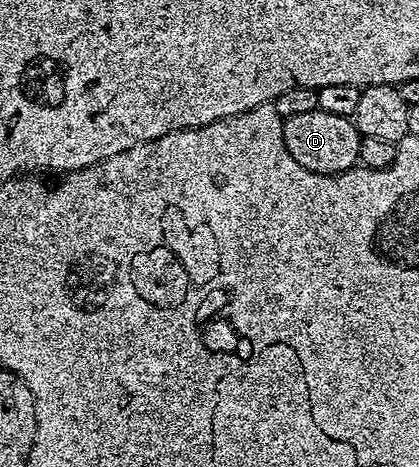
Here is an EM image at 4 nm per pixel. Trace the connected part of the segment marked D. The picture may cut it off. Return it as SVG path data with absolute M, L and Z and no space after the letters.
M308 110L308 114L292 114L281 121L282 133L284 134L284 146L288 146L288 154L300 162L308 170L316 174L328 174L334 176L338 172L347 172L359 163L360 146L363 137L358 132L353 119L340 114L328 114L324 110Z

